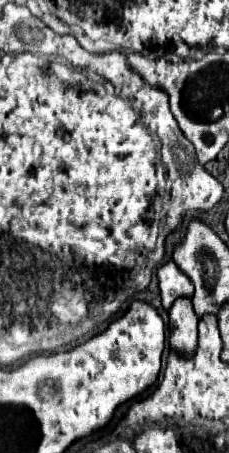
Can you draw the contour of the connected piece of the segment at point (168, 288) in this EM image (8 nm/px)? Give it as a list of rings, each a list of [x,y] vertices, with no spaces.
[[[167,260],[163,266],[159,266],[157,278],[165,310],[169,310],[173,300],[179,296],[193,296],[193,282],[177,268],[177,264],[173,264],[173,260]]]

